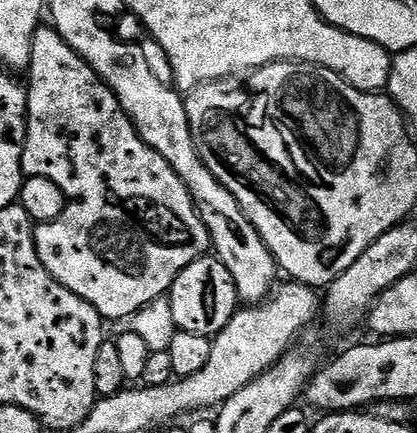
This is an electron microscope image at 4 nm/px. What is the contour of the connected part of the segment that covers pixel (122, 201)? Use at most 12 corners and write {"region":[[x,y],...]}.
{"region":[[51,26],[22,170],[38,258],[105,321],[211,249],[182,178]]}

